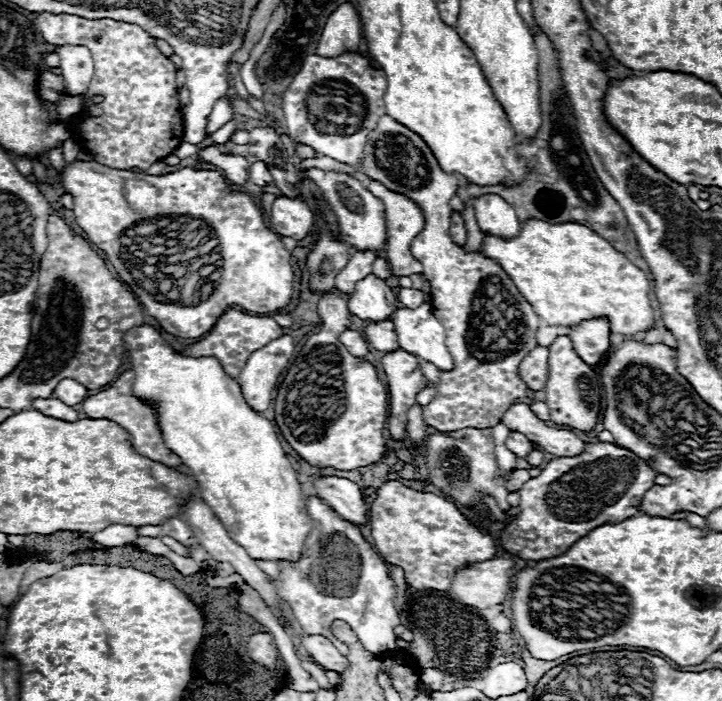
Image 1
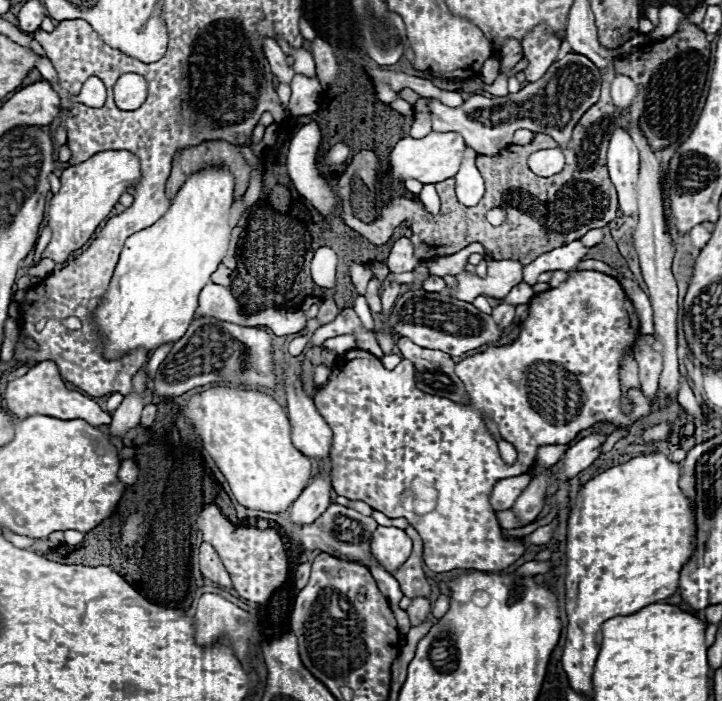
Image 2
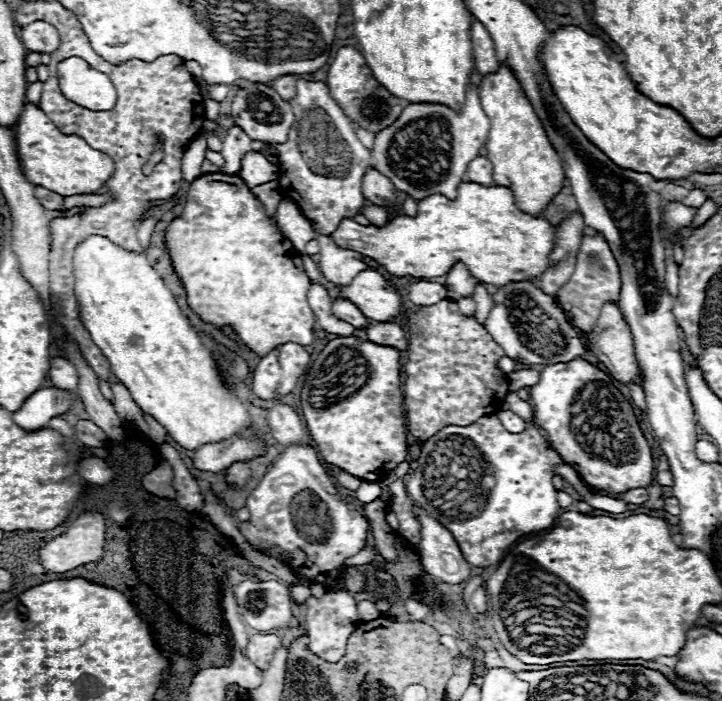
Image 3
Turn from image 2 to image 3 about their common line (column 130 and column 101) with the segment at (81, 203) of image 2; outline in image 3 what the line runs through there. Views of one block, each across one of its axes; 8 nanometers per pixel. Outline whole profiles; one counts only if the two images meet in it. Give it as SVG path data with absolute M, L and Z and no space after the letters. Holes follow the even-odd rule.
M34 104L24 106L14 138L26 180L34 186L44 186L52 192L58 192L60 196L94 194L114 172L114 164L106 154L90 148L80 136L62 134L52 124L52 120Z

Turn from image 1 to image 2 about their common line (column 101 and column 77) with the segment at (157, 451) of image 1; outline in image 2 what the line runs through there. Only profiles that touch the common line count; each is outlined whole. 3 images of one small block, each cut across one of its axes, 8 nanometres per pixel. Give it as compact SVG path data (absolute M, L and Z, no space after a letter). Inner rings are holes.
M50 360L38 362L24 376L8 382L4 400L6 400L8 410L14 412L18 418L26 418L26 416L34 416L34 414L44 414L44 416L52 416L52 418L58 418L58 420L82 418L82 420L86 420L92 426L110 424L110 414L102 412L102 408L90 396L74 392L74 390L66 390L64 382L60 380L56 364L50 362Z

